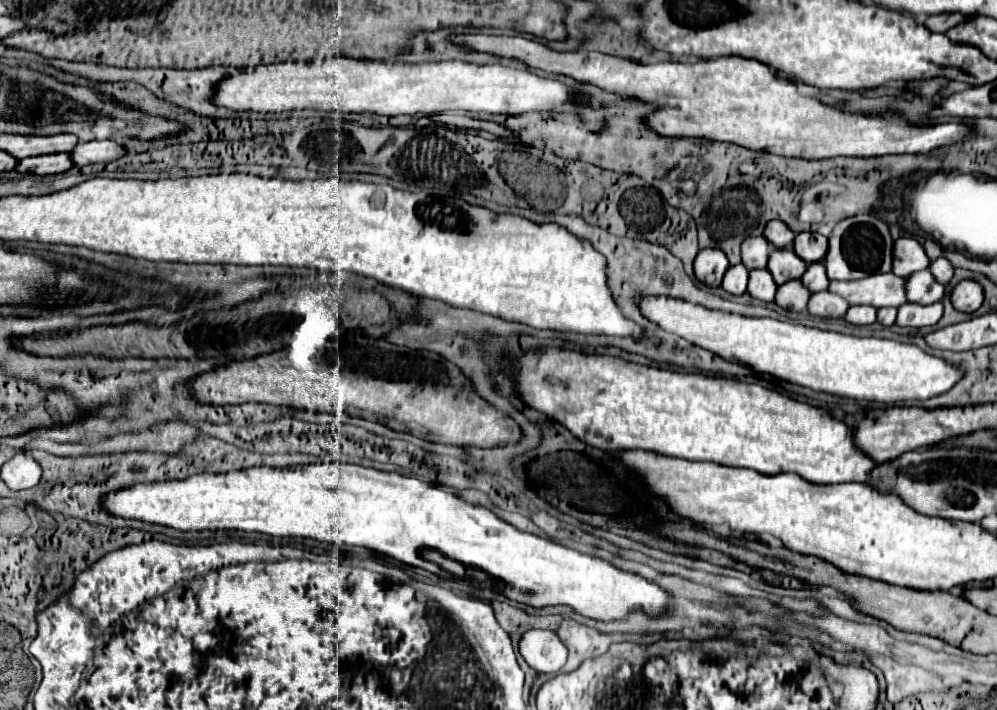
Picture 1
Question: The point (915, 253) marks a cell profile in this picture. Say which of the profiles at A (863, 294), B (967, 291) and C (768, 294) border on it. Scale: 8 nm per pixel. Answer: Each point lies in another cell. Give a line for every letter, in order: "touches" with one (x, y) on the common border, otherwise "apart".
A: touches (899, 275)
B: apart
C: apart

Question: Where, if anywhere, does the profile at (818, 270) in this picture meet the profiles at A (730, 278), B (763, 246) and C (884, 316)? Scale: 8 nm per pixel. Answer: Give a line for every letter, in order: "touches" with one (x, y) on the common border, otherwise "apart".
A: apart
B: apart
C: apart

